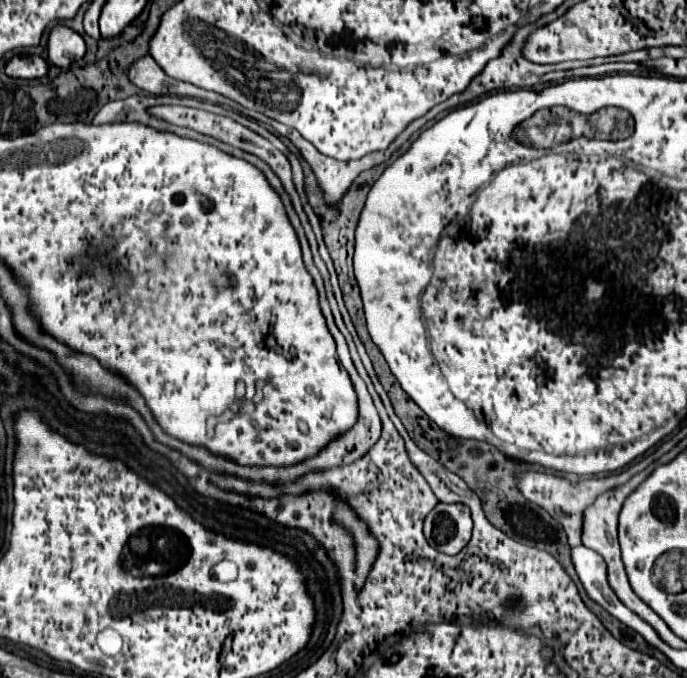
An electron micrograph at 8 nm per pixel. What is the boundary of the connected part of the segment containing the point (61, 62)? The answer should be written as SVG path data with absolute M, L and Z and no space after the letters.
M62 25L52 29L48 41L48 59L52 65L68 69L74 61L80 61L84 53L86 53L84 39L76 31Z

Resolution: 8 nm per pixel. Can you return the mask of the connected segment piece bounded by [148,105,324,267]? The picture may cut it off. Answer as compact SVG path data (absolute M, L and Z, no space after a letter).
M164 105L164 107L150 107L150 109L148 109L148 113L150 113L152 117L156 117L156 119L162 119L162 121L172 123L172 125L188 127L188 129L194 129L194 131L198 131L198 133L202 133L202 135L210 135L210 137L214 137L214 139L218 139L218 141L222 141L222 143L228 143L228 145L238 147L238 149L242 149L242 151L246 151L246 153L252 153L252 155L260 157L264 163L268 163L268 165L272 167L272 171L278 175L278 179L282 181L282 185L284 185L286 193L290 195L290 199L292 199L294 211L298 213L300 223L302 223L304 233L306 233L306 239L308 239L308 243L310 243L314 265L316 265L316 267L324 265L324 261L320 259L318 247L316 247L314 233L312 233L312 229L310 229L310 225L308 225L308 219L306 219L306 215L304 215L304 211L302 211L302 205L300 205L298 193L296 193L296 189L294 189L290 163L288 163L288 159L286 159L286 157L284 157L284 155L282 155L282 153L280 153L280 151L278 151L270 141L266 141L266 139L264 139L264 137L260 137L258 133L254 133L254 131L250 131L250 129L242 127L240 123L236 123L236 121L234 121L234 119L230 119L230 117L222 117L222 115L216 115L216 113L206 113L206 111L200 111L200 109L190 109L190 107L168 107L168 105Z

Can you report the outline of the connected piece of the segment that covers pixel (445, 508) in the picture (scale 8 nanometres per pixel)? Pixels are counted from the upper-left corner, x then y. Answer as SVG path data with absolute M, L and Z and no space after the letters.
M438 503L424 521L424 535L428 543L446 553L460 553L472 537L472 517L466 505Z

